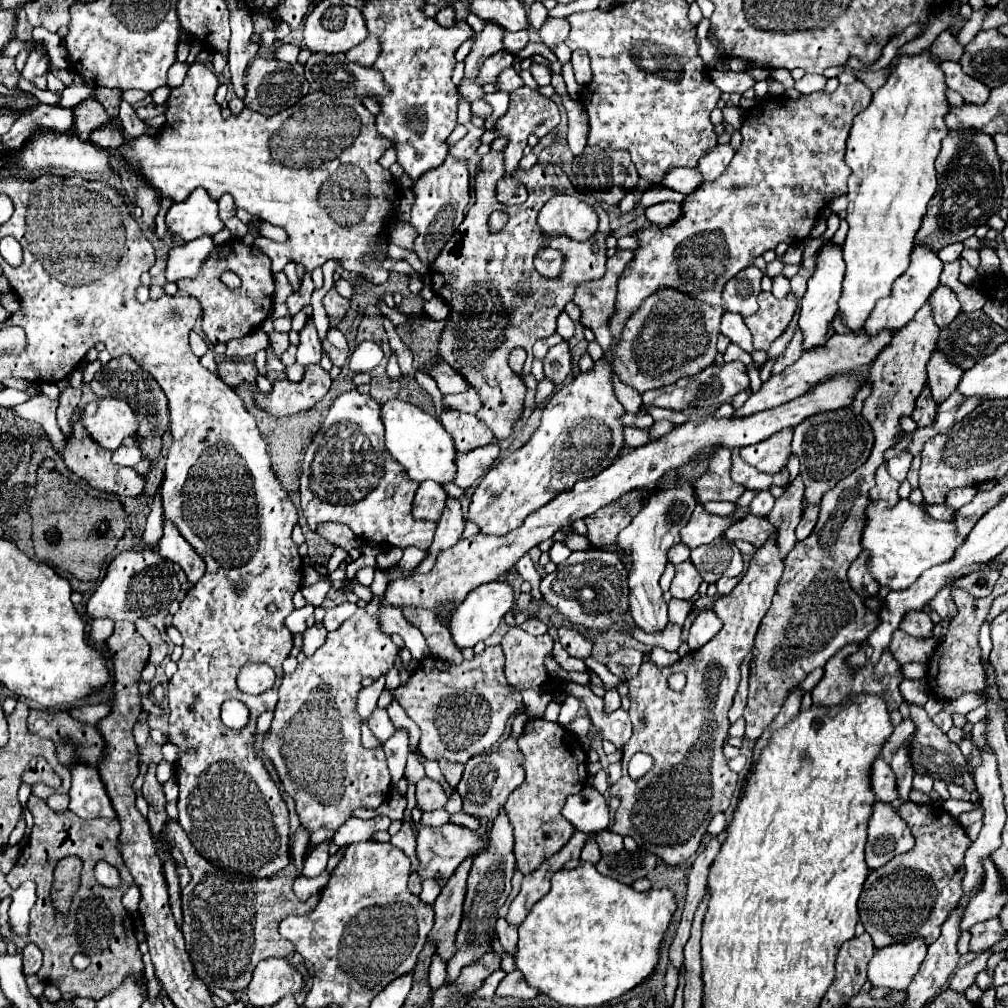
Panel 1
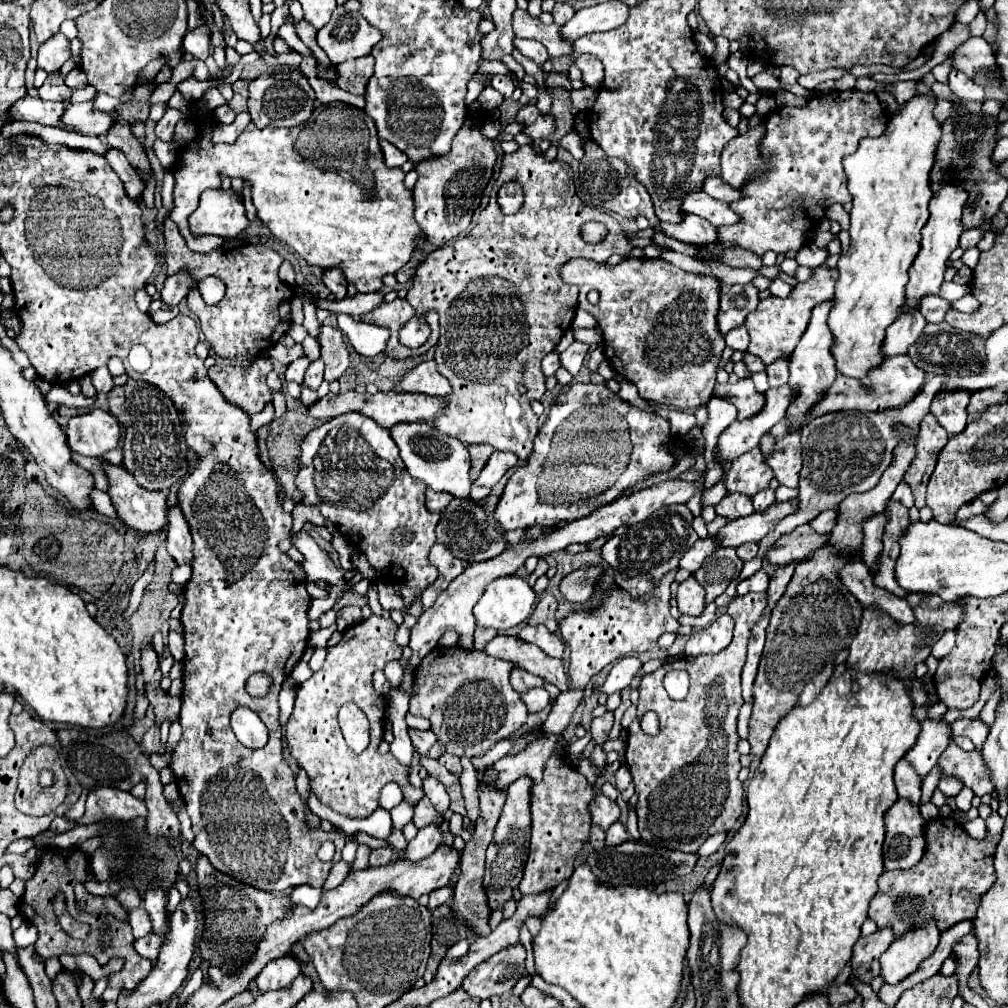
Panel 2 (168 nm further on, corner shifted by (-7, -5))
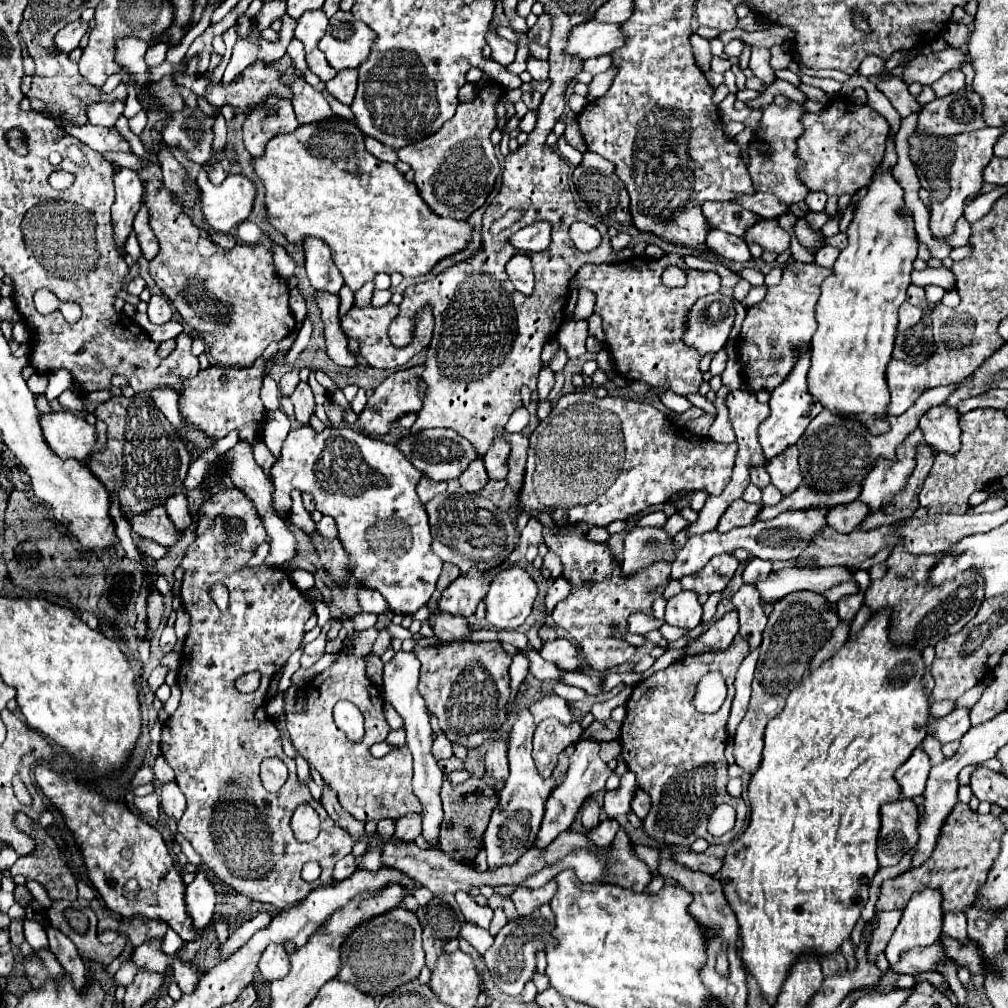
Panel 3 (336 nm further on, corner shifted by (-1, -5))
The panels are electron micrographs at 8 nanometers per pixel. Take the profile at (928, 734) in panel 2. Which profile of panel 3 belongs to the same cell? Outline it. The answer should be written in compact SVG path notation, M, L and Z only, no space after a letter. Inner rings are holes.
M956 708L952 714L948 714L942 720L930 718L928 732L934 734L942 744L960 740L970 730L970 710L968 708Z

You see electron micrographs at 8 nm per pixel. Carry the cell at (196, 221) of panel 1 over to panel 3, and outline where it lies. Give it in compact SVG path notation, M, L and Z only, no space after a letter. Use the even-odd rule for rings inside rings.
M204 170L196 178L202 192L202 212L216 232L230 232L236 224L244 222L254 206L256 186L242 174L228 176L220 186L210 184Z

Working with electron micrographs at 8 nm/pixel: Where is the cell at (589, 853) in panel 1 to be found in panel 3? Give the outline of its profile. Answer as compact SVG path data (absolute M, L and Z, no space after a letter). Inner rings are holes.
M590 798L590 800L584 802L580 820L582 820L582 824L586 826L586 830L594 830L594 828L598 826L598 822L600 822L600 810L602 810L602 808L600 808L600 804L598 804L594 798Z

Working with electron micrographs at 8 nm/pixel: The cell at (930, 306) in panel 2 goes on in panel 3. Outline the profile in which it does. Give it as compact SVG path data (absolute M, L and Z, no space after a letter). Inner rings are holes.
M910 284L910 286L908 286L908 298L906 298L906 300L908 300L910 304L914 304L914 306L920 306L920 308L928 310L926 296L924 296L924 288L920 288L920 286Z

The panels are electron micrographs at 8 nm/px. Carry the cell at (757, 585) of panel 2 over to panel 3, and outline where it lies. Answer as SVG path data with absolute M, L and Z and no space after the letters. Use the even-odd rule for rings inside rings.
M752 558L748 568L744 570L742 578L746 584L754 584L756 580L766 580L768 574L772 572L772 562L766 562L766 560L758 560L758 558Z

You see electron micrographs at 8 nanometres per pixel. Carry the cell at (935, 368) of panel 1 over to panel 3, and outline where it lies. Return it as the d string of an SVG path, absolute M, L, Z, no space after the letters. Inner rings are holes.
M934 406L920 418L920 430L924 440L944 454L958 454L960 450L960 428L958 412L948 406Z

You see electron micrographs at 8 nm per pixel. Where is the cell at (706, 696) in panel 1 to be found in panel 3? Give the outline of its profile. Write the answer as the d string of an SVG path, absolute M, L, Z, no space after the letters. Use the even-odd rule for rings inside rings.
M736 636L726 652L684 656L666 670L654 672L638 682L626 704L626 720L620 732L622 760L628 770L636 774L642 790L652 798L650 814L644 820L644 832L664 846L682 848L690 846L696 838L704 838L704 814L710 818L718 804L734 806L738 828L734 826L722 838L714 838L706 830L708 844L730 844L744 828L746 804L742 798L732 798L726 792L730 778L726 772L728 764L724 748L728 740L726 722L734 698L734 676L746 654L750 654L748 642L742 642L742 636ZM714 668L720 670L726 680L728 698L716 714L700 714L692 706L692 696L700 678Z

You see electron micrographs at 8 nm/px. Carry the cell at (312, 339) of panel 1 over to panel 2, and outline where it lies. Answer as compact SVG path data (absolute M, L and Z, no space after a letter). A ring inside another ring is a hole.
M318 358L308 366L306 376L304 376L304 384L318 390L318 386L322 384L322 378L324 378L324 360Z

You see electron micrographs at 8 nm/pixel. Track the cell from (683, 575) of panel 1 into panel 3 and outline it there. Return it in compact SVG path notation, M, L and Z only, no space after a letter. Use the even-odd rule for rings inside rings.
M680 592L666 604L664 622L676 628L694 630L702 620L702 604L694 592Z

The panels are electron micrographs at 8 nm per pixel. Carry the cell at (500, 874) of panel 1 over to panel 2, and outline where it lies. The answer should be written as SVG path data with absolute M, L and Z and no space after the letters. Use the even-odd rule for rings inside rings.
M518 778L508 786L506 804L502 816L496 824L494 838L488 846L486 854L486 874L484 874L484 890L488 898L490 910L496 910L504 900L512 898L512 890L518 888L520 878L524 874L524 862L528 858L530 846L530 778Z

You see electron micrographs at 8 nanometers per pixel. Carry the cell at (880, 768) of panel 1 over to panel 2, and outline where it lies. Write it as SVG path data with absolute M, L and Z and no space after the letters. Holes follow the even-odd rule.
M900 760L896 764L894 782L896 782L896 790L898 790L900 798L910 800L912 804L920 802L920 784L922 784L922 778L912 770L912 766L906 760Z

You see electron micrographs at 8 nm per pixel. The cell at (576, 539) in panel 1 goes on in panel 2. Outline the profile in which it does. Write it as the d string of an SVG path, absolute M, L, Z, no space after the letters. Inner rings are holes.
M666 506L646 522L630 526L620 536L612 536L602 546L600 556L614 568L614 576L620 588L632 594L632 598L652 594L652 590L656 590L656 582L660 582L660 578L664 578L664 574L670 570L676 570L680 554L684 554L684 550L688 550L698 540L698 534L692 528L692 520L694 514L686 506Z

